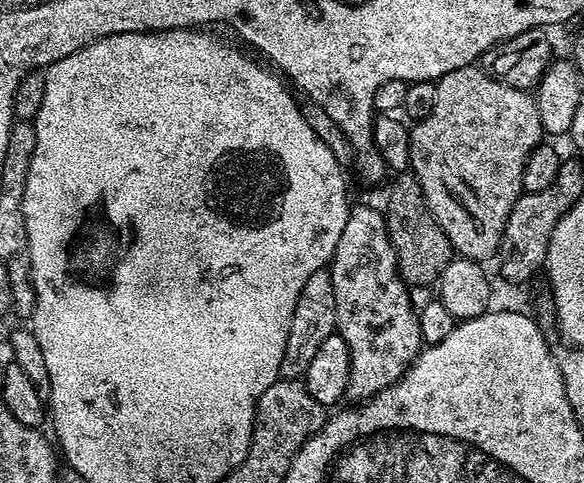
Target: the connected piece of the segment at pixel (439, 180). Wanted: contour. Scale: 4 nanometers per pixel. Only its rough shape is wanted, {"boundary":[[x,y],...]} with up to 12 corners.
{"boundary":[[476,64],[437,78],[409,169],[454,254],[500,250],[537,98]]}

